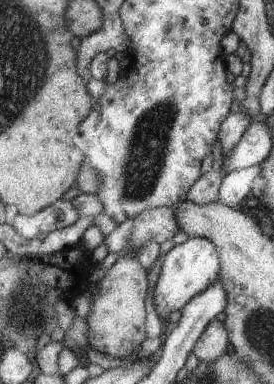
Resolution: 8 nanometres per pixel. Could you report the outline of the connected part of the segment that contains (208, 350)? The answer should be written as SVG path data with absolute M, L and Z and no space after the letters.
M214 318L196 340L191 353L200 362L212 363L212 360L220 358L228 351L230 351L228 329L224 323Z

